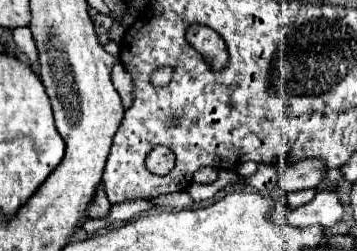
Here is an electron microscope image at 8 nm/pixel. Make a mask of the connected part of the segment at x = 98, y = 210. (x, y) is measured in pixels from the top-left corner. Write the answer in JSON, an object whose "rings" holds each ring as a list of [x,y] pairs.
{"rings":[[[97,193],[95,205],[91,205],[91,209],[87,211],[87,215],[89,217],[101,217],[101,219],[105,219],[109,215],[109,209],[111,209],[111,203],[107,201],[107,197],[103,193]]]}

